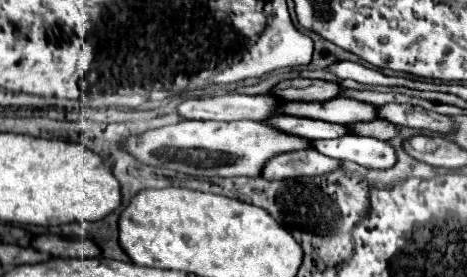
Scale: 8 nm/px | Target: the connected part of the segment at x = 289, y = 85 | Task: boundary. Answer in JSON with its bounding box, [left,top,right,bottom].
[273,78,341,100]

